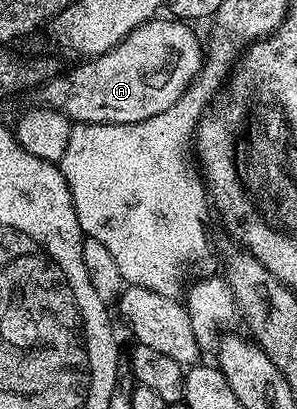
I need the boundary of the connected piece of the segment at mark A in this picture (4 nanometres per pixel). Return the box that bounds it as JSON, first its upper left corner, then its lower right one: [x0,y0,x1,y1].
[38,18,204,124]

